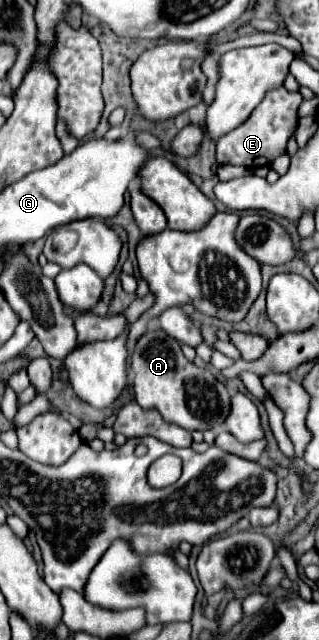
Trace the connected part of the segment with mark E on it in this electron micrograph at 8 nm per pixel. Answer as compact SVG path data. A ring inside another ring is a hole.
M285 88L269 90L261 104L251 112L251 116L233 132L227 132L217 140L217 160L219 164L237 164L249 170L269 166L277 156L285 152L285 144L297 126L297 108L303 101L299 92L287 92Z

